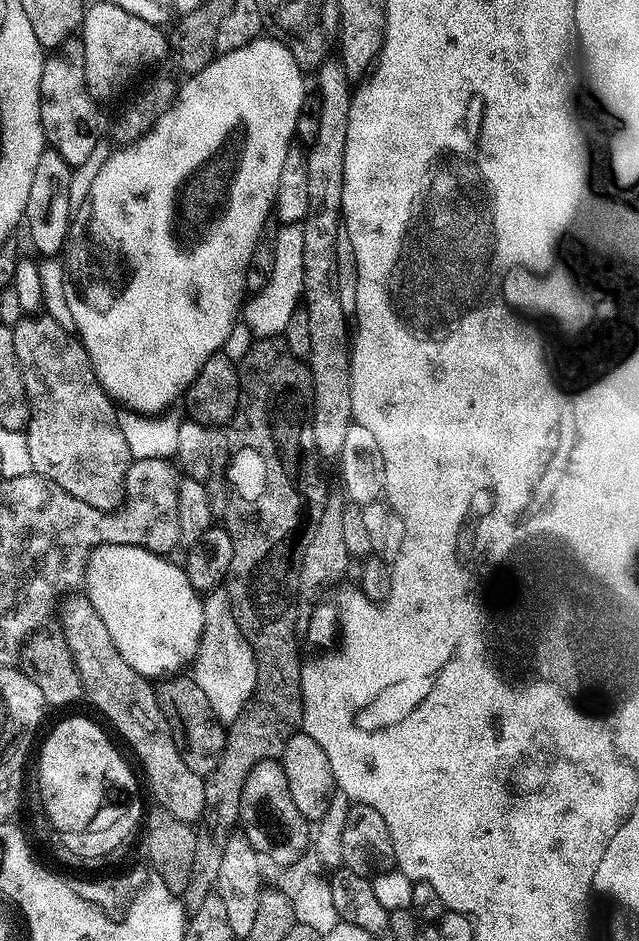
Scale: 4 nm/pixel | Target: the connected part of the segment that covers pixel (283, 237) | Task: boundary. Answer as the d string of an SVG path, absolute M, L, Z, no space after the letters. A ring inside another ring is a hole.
M300 224L281 225L277 236L274 236L272 249L274 250L274 266L270 278L263 290L251 297L252 301L245 303L242 308L242 322L250 329L253 337L276 338L288 328L296 308L301 307L304 283L302 270L304 269L303 227Z

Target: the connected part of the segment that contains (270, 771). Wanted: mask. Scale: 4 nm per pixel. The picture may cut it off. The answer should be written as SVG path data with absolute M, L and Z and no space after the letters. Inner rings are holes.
M279 759L263 760L250 770L250 778L246 778L246 786L242 786L238 824L253 850L265 861L296 864L303 858L304 851L309 851L310 821L298 814L298 806L294 806L294 798L290 798L290 786L286 786L286 770L282 770Z

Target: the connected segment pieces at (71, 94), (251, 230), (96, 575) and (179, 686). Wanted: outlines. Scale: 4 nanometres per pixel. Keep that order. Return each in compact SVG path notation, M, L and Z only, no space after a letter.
M78 38L68 40L58 51L49 55L42 70L40 113L47 147L58 153L67 164L78 166L90 158L96 144L101 143L100 112L86 86L84 44Z
M267 34L261 35L258 40L251 40L246 46L238 46L238 50L219 53L205 68L189 75L186 84L181 83L177 87L176 99L172 101L172 105L164 111L164 116L158 118L158 122L146 135L140 137L139 140L131 141L126 147L123 147L126 149L118 153L117 156L116 153L109 155L107 163L102 166L102 170L98 170L98 178L94 178L94 183L90 186L90 194L84 199L82 206L75 209L72 223L68 225L68 243L65 244L62 253L64 281L66 282L66 306L70 306L70 311L74 313L74 322L76 323L75 335L78 337L80 343L84 345L98 382L117 405L123 406L125 409L133 412L142 412L145 414L160 414L165 410L171 409L168 407L175 400L177 403L181 399L182 394L187 392L188 385L192 384L198 374L198 370L202 370L202 366L215 352L223 349L232 325L237 323L238 313L242 308L240 295L245 295L246 292L246 274L250 266L250 258L254 254L254 246L258 246L258 242L265 235L264 223L267 222L268 216L270 220L270 217L273 215L276 195L278 194L278 177L282 175L282 166L286 166L286 158L288 157L290 149L293 147L292 142L294 143L294 137L296 135L295 123L298 122L299 112L306 105L306 99L304 99L304 76L306 76L305 69L301 68L299 62L294 58L294 54L290 54L288 47L280 40L274 40Z
M101 543L88 557L86 573L86 595L94 610L98 610L98 618L106 622L106 630L110 630L110 638L114 638L114 646L118 646L118 654L127 657L135 665L138 674L149 678L172 678L184 667L186 669L195 661L200 649L203 634L203 599L201 593L190 582L179 563L171 564L171 559L159 556L157 552L147 552L138 544Z
M176 678L171 682L164 682L156 688L156 697L158 698L158 706L162 710L162 714L166 718L166 722L170 726L170 730L174 734L176 744L180 747L182 754L182 762L186 762L186 766L190 766L190 770L199 776L208 777L218 766L220 755L224 749L224 738L226 728L223 723L216 719L214 710L210 708L209 699L206 698L205 691L200 685L196 684L194 679L180 680L184 678Z

